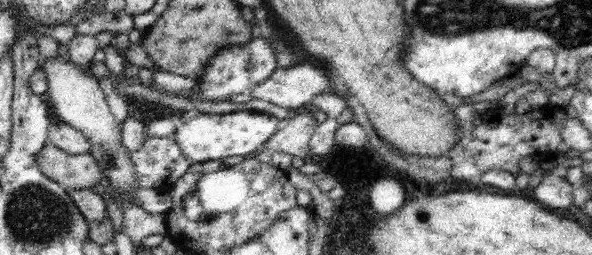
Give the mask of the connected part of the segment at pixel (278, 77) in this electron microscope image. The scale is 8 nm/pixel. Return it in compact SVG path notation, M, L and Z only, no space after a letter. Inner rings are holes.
M310 62L277 68L260 84L252 86L252 96L254 98L260 98L264 102L272 102L273 105L291 111L311 106L311 99L322 94L334 95L335 88L330 84L328 72L324 71L324 68L318 68L314 64L310 64Z

